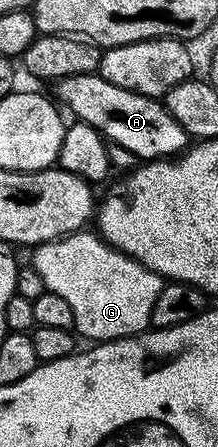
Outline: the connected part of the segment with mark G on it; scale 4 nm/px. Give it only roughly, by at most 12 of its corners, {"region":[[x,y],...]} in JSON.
{"region":[[96,233],[31,268],[94,343],[145,333],[166,279]]}

